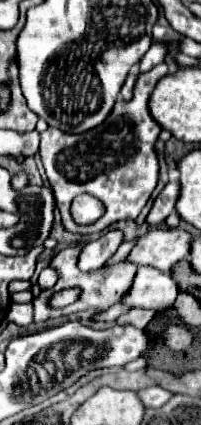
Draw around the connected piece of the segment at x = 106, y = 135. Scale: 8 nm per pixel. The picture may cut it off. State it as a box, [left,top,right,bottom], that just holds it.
[41,63,167,233]

